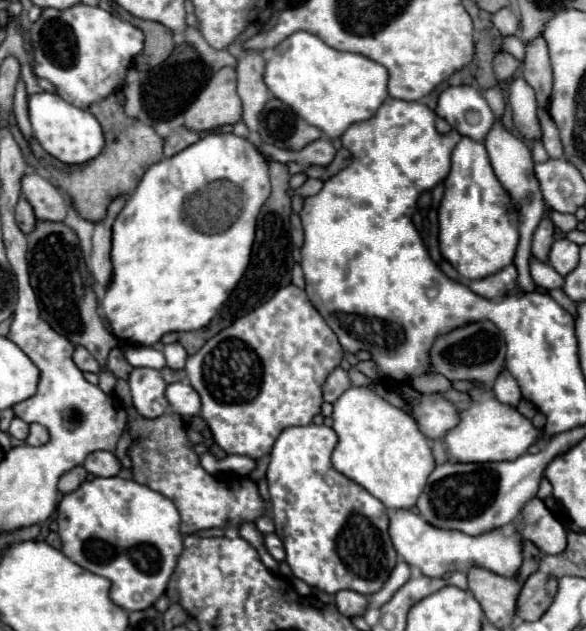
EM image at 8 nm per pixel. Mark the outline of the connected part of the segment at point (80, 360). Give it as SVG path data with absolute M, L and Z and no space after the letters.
M75 347L73 361L75 361L75 365L77 365L81 371L91 371L91 373L99 373L99 371L101 371L99 363L97 363L97 361L91 357L91 353L87 353L87 349L83 349L83 347Z

